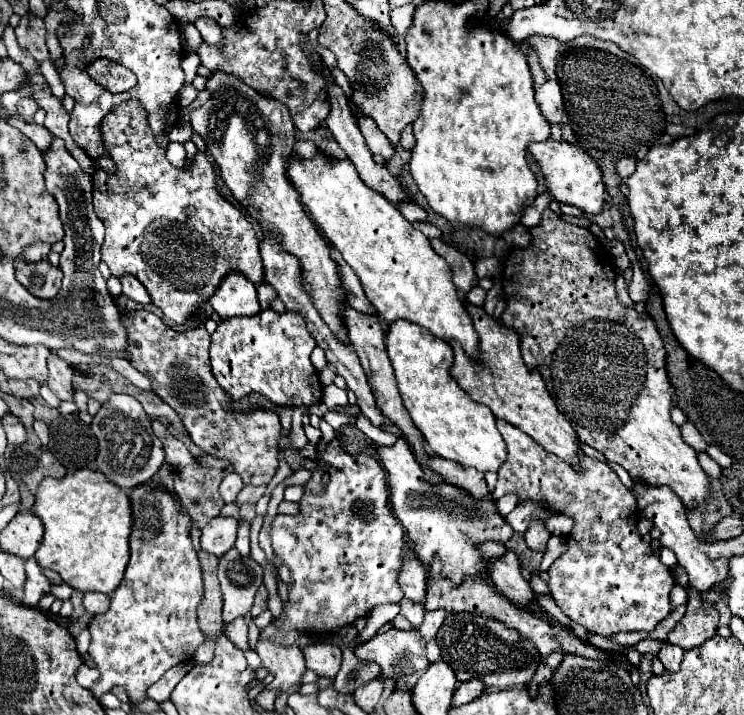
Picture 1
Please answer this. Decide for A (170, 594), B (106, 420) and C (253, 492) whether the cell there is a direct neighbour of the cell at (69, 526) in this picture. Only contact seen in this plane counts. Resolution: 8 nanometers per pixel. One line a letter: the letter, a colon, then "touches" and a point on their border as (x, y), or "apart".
A: touches (129, 540)
B: touches (109, 480)
C: apart

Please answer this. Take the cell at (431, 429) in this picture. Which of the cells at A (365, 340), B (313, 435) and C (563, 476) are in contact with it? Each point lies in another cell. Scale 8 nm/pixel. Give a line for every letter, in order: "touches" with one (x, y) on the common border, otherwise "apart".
A: touches (399, 393)
B: apart
C: touches (504, 443)

